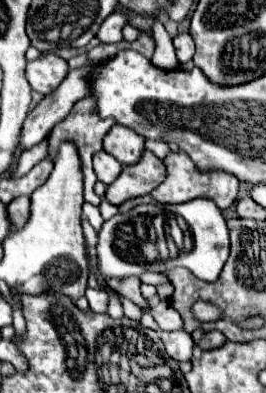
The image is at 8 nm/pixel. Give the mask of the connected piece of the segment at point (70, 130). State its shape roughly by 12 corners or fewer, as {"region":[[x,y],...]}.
{"region":[[96,99],[78,101],[50,135],[50,159],[62,141],[78,147],[84,197],[100,205],[92,155],[116,119],[102,119]]}

